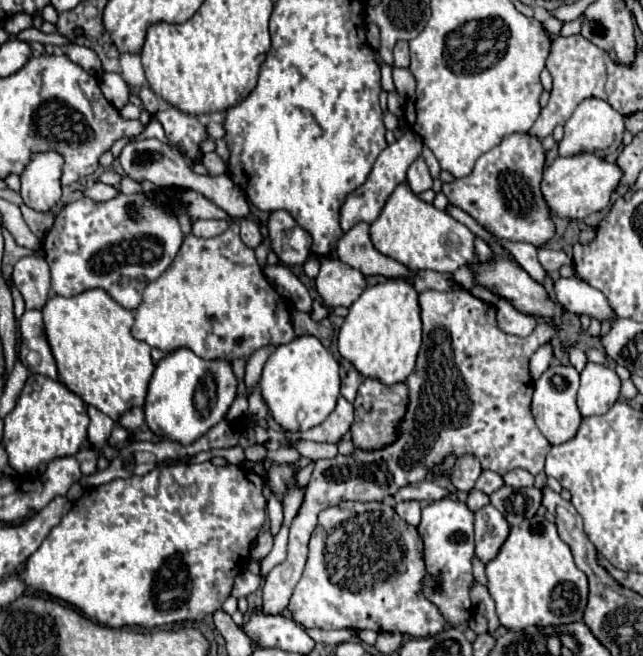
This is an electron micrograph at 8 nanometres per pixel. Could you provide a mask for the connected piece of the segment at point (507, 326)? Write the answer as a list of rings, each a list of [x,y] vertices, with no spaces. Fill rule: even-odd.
[[[500,300],[498,302],[498,326],[508,332],[508,334],[516,334],[516,336],[528,336],[534,326],[536,326],[536,318],[530,314],[520,312],[518,308],[514,308],[508,300]]]

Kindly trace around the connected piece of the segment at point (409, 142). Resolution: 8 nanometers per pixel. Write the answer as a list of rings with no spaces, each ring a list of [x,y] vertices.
[[[404,132],[392,146],[388,146],[386,150],[380,152],[380,156],[376,158],[376,162],[374,162],[374,166],[372,166],[370,176],[366,178],[366,182],[360,188],[356,188],[354,192],[350,192],[350,196],[342,204],[340,224],[342,224],[344,232],[348,232],[360,220],[370,224],[370,222],[374,222],[380,216],[380,212],[382,212],[388,196],[394,192],[394,188],[398,184],[406,182],[406,170],[420,156],[420,152],[422,152],[422,138],[418,134],[414,134],[414,132]]]

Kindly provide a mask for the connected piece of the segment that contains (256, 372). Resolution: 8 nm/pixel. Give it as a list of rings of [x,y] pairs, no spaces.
[[[266,346],[266,348],[260,348],[256,350],[248,362],[246,362],[246,376],[244,376],[244,382],[246,382],[246,392],[250,394],[254,390],[254,386],[258,384],[260,380],[260,374],[262,374],[262,368],[264,368],[264,362],[268,360],[268,354],[274,350],[276,346]]]

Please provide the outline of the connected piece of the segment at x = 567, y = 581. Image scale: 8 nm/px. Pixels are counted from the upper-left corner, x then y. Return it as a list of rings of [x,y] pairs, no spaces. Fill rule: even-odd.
[[[534,516],[510,530],[498,556],[486,564],[488,592],[496,602],[500,624],[508,630],[528,626],[560,626],[578,622],[586,610],[588,580],[574,564],[570,546],[560,540],[556,524]]]

